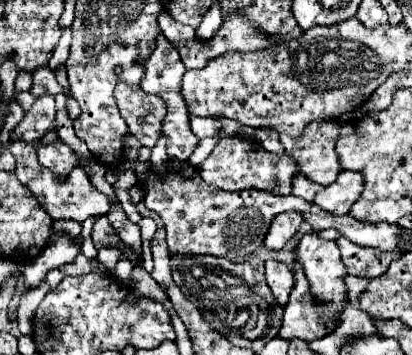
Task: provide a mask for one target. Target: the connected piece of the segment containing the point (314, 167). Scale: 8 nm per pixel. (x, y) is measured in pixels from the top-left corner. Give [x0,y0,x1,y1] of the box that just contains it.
[279,119,343,187]

